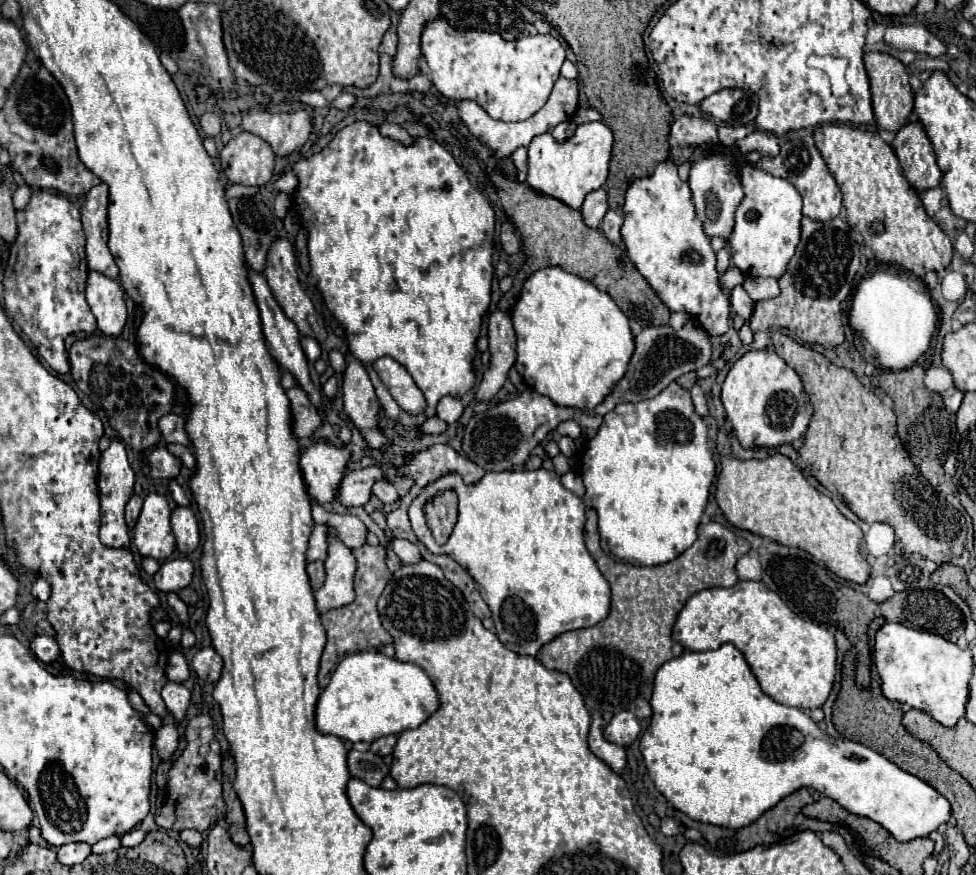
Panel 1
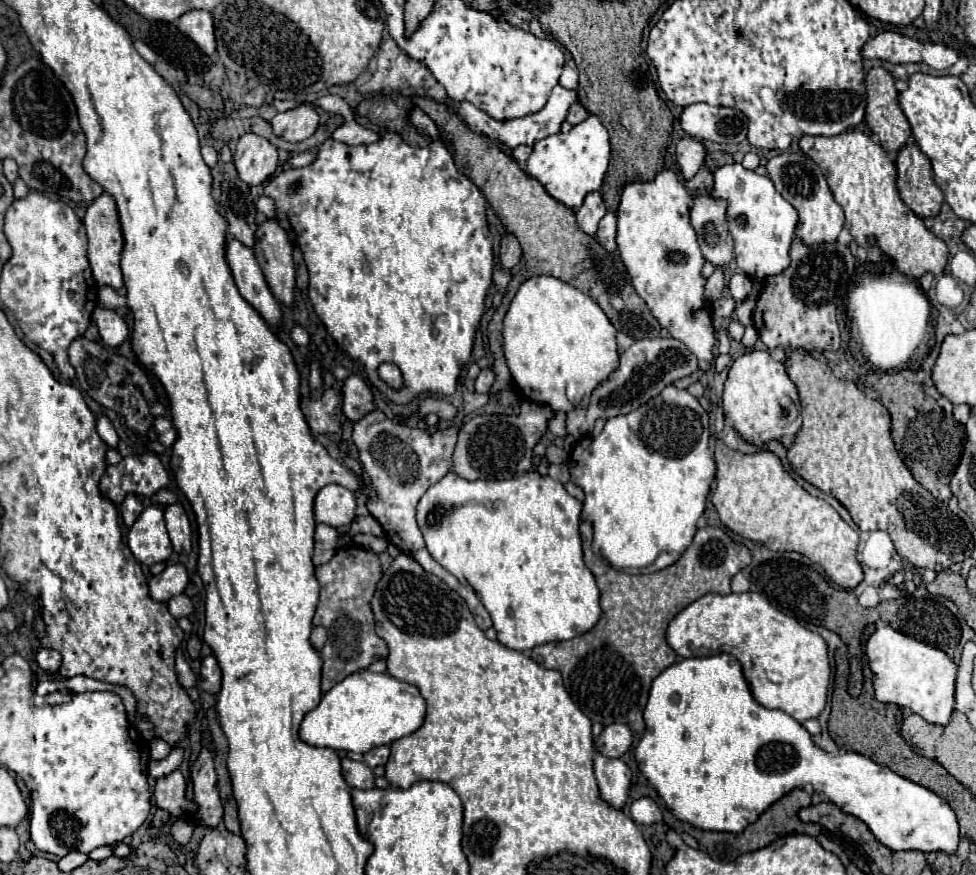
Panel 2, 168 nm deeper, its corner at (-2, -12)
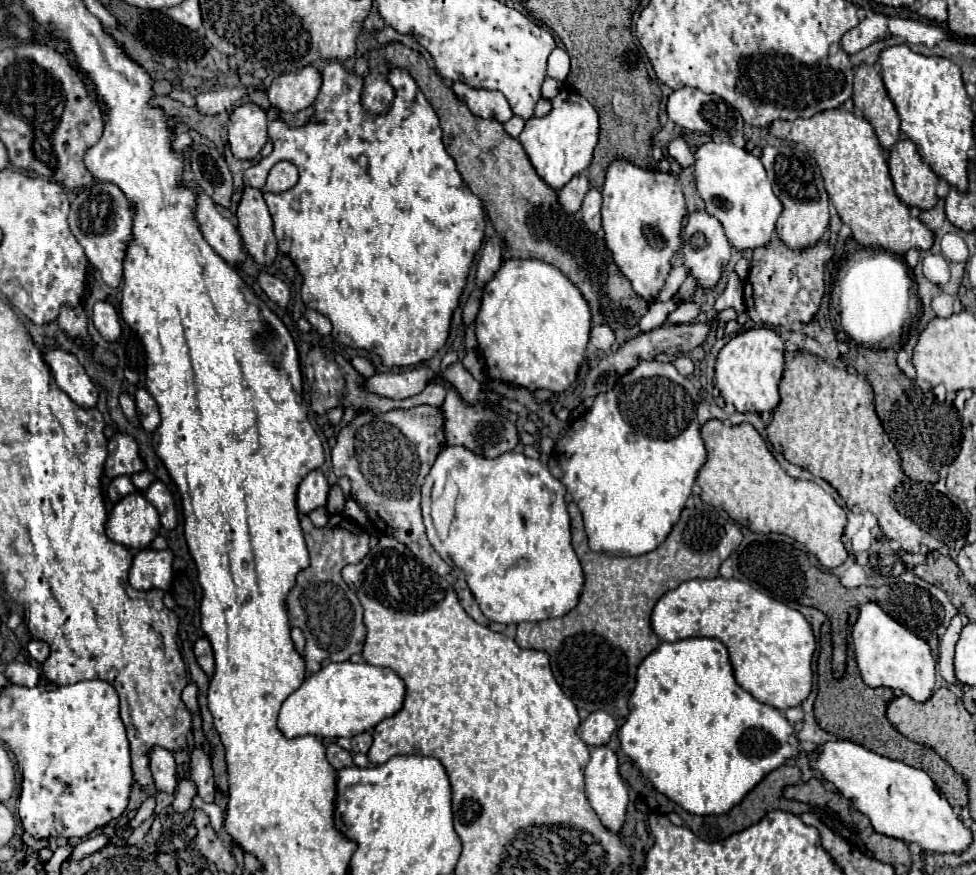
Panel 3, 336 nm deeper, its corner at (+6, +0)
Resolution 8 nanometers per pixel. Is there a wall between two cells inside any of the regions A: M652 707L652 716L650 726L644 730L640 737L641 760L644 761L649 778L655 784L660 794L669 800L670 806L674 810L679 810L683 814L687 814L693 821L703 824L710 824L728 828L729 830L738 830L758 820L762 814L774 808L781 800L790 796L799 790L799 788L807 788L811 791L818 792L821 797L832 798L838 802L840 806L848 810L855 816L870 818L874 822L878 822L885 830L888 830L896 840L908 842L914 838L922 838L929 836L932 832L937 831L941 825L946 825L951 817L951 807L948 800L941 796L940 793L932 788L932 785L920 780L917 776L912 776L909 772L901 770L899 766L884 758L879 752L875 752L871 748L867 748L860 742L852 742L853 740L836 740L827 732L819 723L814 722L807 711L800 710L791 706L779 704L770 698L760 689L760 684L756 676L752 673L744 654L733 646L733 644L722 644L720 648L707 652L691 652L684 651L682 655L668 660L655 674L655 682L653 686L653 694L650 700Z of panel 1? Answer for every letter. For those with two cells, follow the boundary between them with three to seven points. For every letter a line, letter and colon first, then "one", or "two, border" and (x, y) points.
A: one

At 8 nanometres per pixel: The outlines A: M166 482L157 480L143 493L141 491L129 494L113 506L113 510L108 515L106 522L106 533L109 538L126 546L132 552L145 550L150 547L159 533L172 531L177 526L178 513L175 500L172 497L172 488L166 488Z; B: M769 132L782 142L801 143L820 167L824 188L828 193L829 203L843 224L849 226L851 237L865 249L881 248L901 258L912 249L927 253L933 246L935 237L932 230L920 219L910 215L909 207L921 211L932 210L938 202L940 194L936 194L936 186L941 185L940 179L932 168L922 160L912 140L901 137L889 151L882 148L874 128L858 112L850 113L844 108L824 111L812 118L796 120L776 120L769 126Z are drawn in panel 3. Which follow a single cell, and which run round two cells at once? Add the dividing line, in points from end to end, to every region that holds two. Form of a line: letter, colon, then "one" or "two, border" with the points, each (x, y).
A: two, border (143, 492), (143, 495), (158, 512), (162, 530)
B: two, border (888, 152), (886, 154), (886, 163), (893, 189), (897, 197), (909, 206)

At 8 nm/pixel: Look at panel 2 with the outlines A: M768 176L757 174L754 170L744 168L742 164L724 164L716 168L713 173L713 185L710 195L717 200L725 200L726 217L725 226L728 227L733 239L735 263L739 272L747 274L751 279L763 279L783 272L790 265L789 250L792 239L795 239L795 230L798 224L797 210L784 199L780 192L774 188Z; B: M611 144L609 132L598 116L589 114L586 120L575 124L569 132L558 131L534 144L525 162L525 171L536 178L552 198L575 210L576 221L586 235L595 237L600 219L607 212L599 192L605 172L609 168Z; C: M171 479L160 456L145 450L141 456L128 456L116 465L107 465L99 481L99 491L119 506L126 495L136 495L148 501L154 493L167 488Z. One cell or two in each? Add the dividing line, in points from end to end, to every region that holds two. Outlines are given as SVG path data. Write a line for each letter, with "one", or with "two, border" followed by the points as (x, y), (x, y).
A: one
B: two, border (598, 191), (591, 191), (575, 210)
C: one

